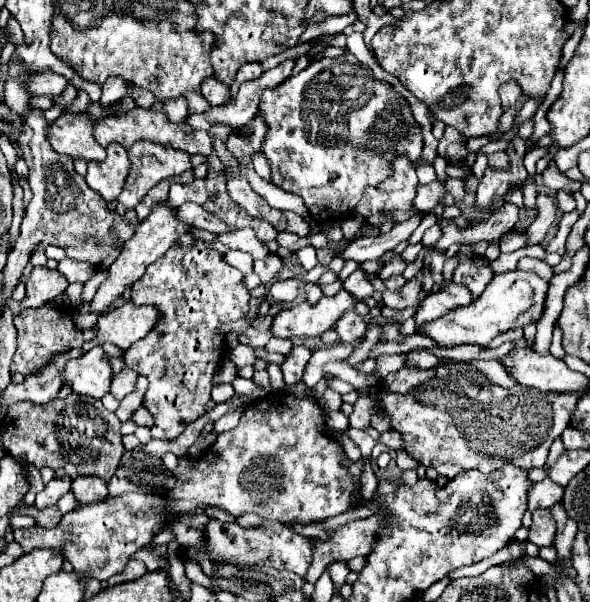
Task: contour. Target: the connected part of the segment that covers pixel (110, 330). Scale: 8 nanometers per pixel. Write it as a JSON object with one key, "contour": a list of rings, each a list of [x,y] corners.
{"contour":[[[127,301],[121,307],[107,309],[97,319],[97,333],[91,341],[83,343],[83,351],[89,351],[103,343],[113,343],[121,349],[129,349],[135,341],[143,339],[157,325],[157,309],[153,305],[137,307]]]}

